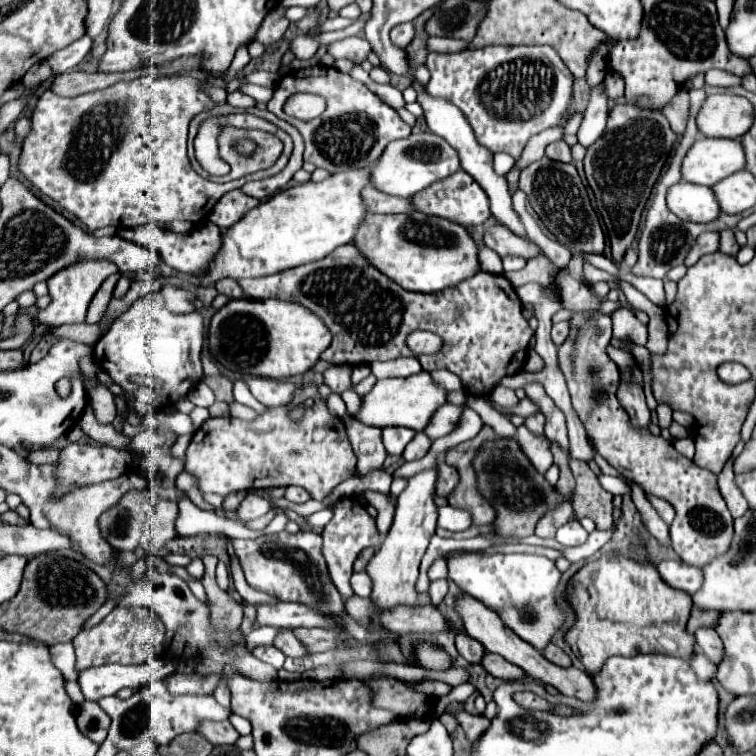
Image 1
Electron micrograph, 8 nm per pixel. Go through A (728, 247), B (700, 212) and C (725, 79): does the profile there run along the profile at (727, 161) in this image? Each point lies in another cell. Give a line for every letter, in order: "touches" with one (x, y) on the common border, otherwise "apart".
A: apart
B: touches (697, 184)
C: apart

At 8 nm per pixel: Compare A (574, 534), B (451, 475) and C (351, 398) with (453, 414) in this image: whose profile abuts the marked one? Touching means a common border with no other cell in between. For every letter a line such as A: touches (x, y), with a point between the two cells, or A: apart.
A: apart
B: apart
C: apart

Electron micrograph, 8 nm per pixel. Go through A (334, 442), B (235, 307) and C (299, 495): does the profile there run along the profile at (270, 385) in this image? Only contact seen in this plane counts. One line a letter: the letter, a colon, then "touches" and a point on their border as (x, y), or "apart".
A: touches (288, 401)
B: touches (268, 377)
C: apart

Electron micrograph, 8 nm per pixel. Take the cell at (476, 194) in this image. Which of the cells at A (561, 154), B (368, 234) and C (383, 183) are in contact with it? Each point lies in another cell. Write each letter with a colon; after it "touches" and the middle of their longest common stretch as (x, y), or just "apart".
A: apart
B: touches (442, 217)
C: touches (435, 182)

